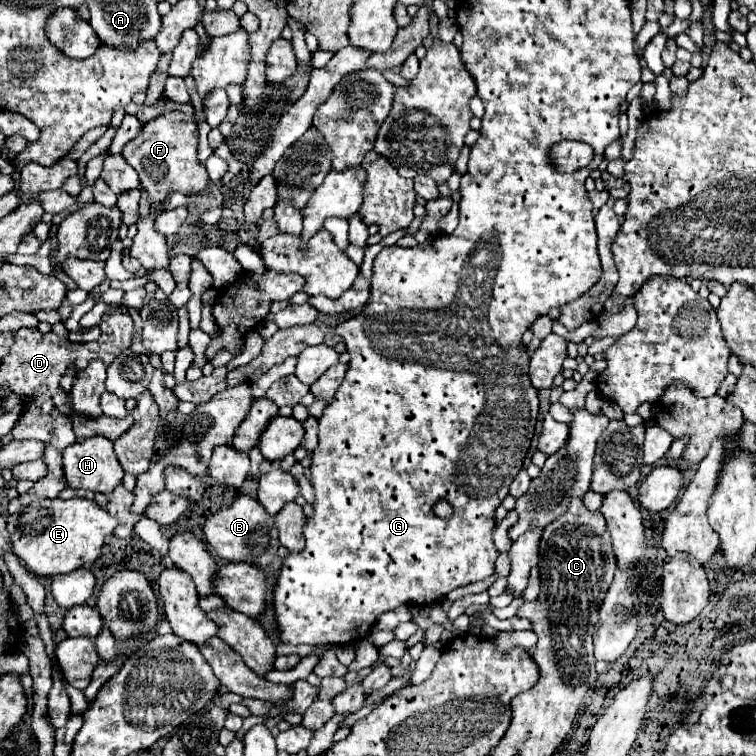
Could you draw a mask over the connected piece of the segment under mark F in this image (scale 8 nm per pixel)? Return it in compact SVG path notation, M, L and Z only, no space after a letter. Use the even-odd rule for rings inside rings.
M181 110L165 112L163 116L147 122L137 138L133 138L125 150L123 158L137 170L141 188L145 188L153 202L161 202L169 192L199 194L207 182L207 170L197 160L197 120L193 114Z

